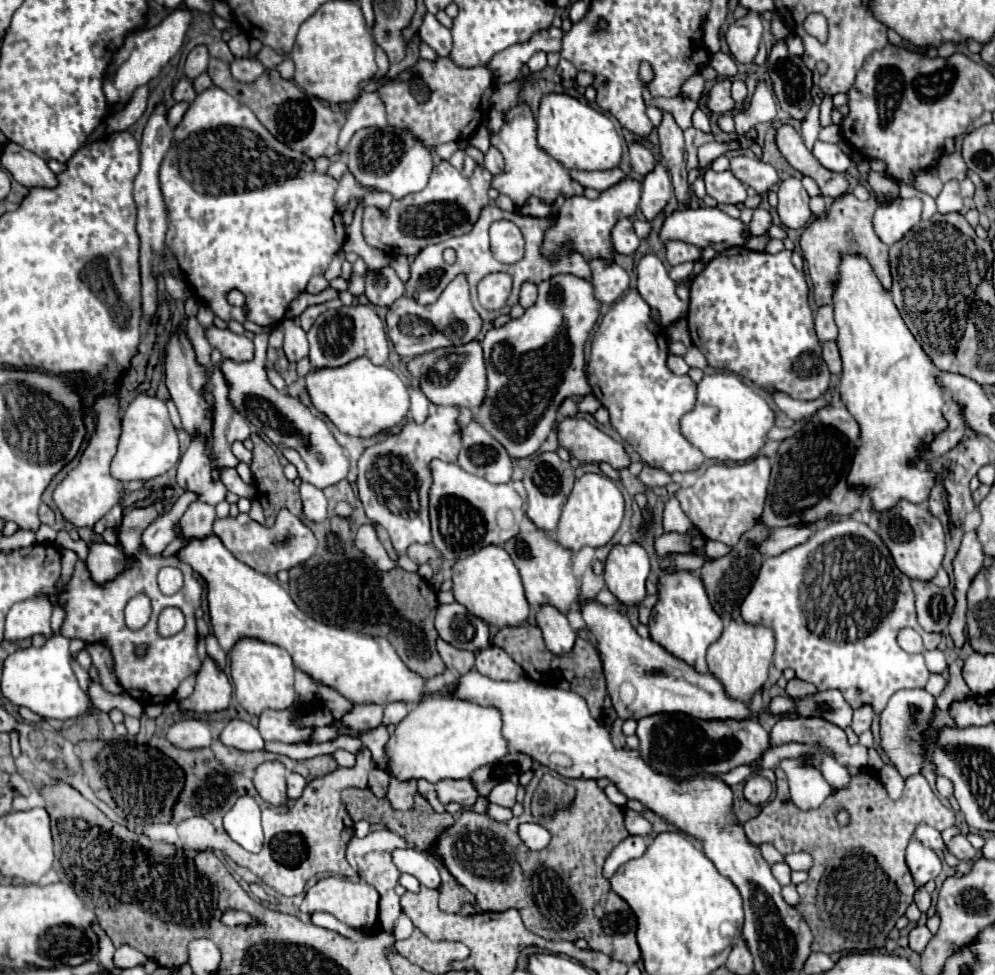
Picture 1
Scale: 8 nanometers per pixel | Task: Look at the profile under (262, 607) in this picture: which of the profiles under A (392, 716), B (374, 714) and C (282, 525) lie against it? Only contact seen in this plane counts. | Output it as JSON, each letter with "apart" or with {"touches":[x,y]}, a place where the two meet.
{"A":{"touches":[399,701]},"B":{"touches":[369,703]},"C":{"touches":[237,557]}}

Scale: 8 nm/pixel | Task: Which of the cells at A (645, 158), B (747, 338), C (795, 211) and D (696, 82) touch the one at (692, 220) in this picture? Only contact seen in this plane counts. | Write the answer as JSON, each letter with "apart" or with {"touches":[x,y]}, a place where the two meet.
{"A":"apart","B":{"touches":[730,247]},"C":"apart","D":"apart"}

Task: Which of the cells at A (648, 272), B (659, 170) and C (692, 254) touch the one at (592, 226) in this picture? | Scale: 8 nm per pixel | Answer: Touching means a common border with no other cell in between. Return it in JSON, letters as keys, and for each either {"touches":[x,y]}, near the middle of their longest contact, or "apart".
{"A":"apart","B":{"touches":[640,195]},"C":"apart"}

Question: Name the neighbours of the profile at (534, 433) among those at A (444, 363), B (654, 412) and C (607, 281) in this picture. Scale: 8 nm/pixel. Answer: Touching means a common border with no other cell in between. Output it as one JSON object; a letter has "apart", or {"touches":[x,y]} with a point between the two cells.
{"A":{"touches":[486,376]},"B":{"touches":[585,371]},"C":{"touches":[595,292]}}

